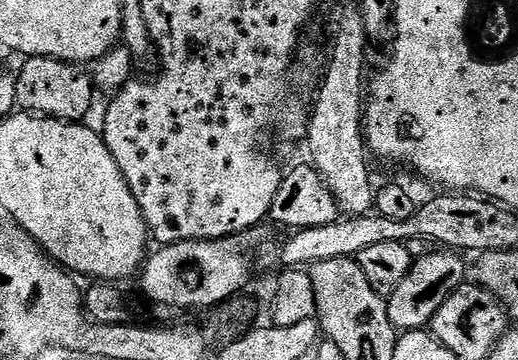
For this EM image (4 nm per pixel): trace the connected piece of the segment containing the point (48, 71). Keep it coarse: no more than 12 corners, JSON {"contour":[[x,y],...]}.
{"contour":[[41,55],[16,75],[21,112],[87,120],[94,88],[83,66]]}

